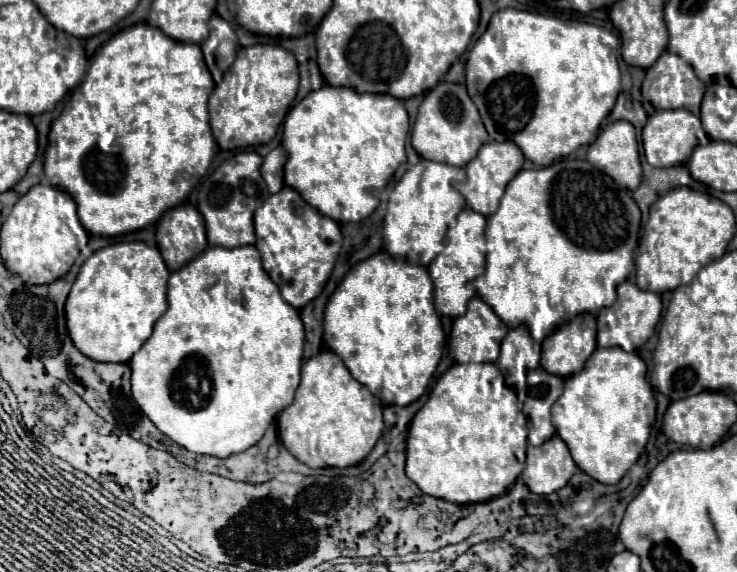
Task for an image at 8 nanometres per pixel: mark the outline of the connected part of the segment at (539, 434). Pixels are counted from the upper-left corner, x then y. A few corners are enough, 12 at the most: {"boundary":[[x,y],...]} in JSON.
{"boundary":[[539,367],[527,373],[523,413],[529,443],[541,445],[555,427],[551,405],[563,379]]}

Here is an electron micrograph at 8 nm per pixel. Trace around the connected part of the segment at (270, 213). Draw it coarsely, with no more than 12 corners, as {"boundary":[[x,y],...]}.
{"boundary":[[291,187],[255,211],[255,247],[283,299],[323,291],[341,231]]}

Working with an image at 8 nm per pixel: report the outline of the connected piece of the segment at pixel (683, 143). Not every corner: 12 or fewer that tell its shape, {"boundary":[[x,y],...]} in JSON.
{"boundary":[[687,109],[655,111],[643,127],[653,167],[687,163],[697,145]]}

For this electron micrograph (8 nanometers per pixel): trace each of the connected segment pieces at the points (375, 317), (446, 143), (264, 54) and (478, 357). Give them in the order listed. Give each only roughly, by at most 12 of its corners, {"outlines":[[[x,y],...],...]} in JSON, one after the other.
{"outlines":[[[353,265],[323,341],[383,405],[419,399],[445,343],[427,267]],[[441,81],[411,131],[423,159],[463,167],[489,135],[465,85]],[[279,45],[241,47],[209,97],[221,149],[269,143],[299,71]],[[479,297],[452,318],[457,363],[495,363],[509,327]]]}

